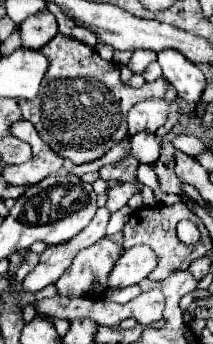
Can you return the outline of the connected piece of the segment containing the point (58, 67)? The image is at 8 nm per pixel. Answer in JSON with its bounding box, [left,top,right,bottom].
[19,34,167,164]

